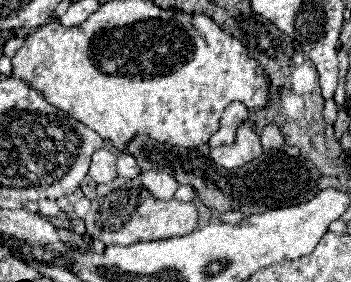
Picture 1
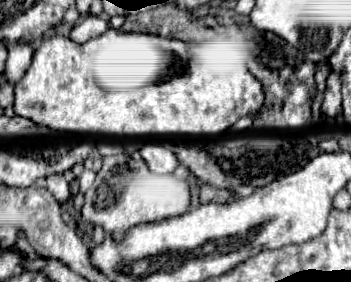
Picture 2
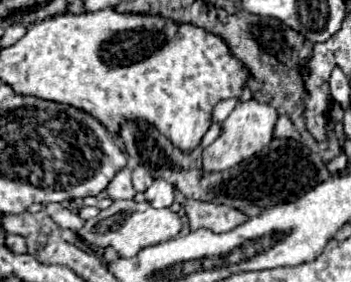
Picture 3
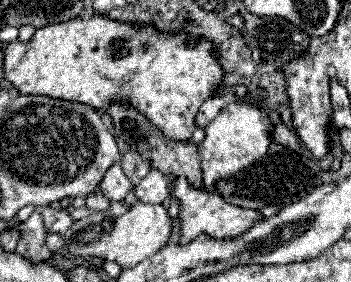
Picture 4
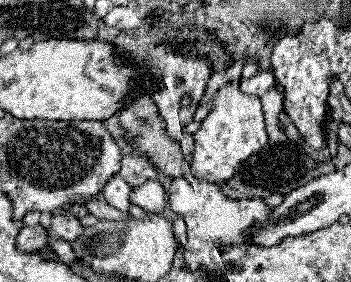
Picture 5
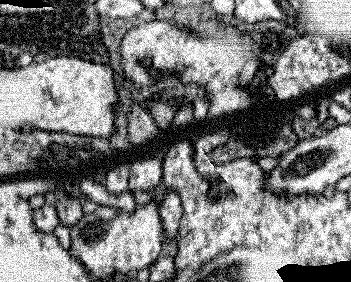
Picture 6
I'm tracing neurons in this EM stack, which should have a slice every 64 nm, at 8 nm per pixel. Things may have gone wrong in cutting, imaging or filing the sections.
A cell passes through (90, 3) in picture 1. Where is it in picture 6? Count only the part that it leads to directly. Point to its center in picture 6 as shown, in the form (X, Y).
(125, 3)

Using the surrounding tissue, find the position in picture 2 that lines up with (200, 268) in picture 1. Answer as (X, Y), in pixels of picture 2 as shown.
(195, 251)

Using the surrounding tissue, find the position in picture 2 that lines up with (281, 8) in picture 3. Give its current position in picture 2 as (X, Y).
(284, 21)

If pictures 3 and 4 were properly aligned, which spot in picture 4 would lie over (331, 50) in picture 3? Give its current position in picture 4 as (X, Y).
(328, 53)

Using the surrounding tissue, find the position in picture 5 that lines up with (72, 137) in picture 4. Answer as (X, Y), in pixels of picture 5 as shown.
(71, 152)

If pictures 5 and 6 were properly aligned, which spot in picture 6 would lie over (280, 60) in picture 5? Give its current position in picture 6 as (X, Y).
(280, 79)

